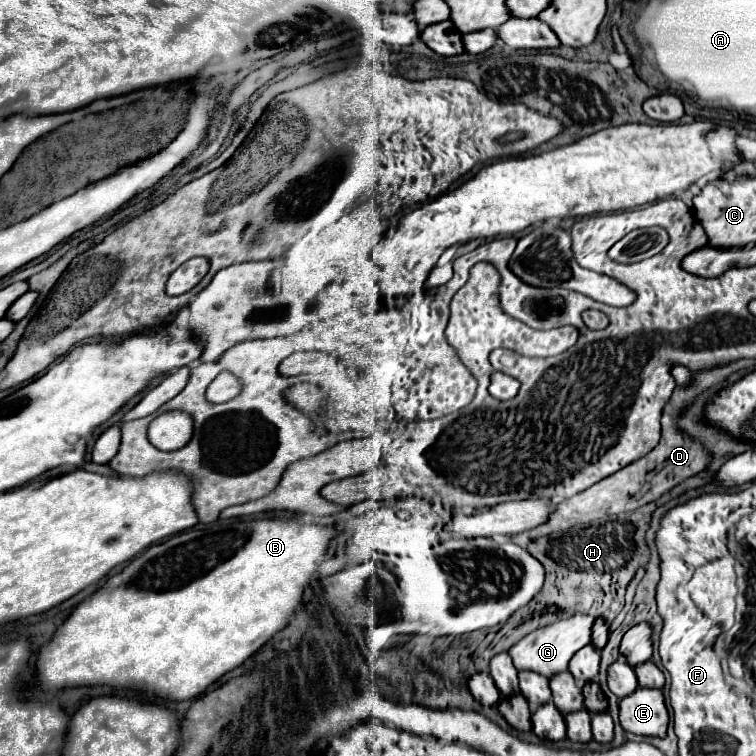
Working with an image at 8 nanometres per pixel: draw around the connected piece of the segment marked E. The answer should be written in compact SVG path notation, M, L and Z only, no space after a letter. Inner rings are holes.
M637 687L619 703L619 721L627 733L643 737L665 737L669 715L659 689Z

